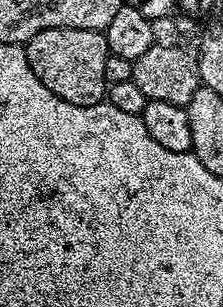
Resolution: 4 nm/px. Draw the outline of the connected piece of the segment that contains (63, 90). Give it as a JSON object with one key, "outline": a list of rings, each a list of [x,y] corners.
{"outline":[[[49,28],[45,32],[37,32],[37,36],[25,43],[25,49],[33,76],[37,76],[37,80],[41,80],[41,84],[45,84],[53,96],[78,106],[92,106],[106,99],[109,85],[105,80],[105,60],[109,53],[106,33],[85,28]]]}

